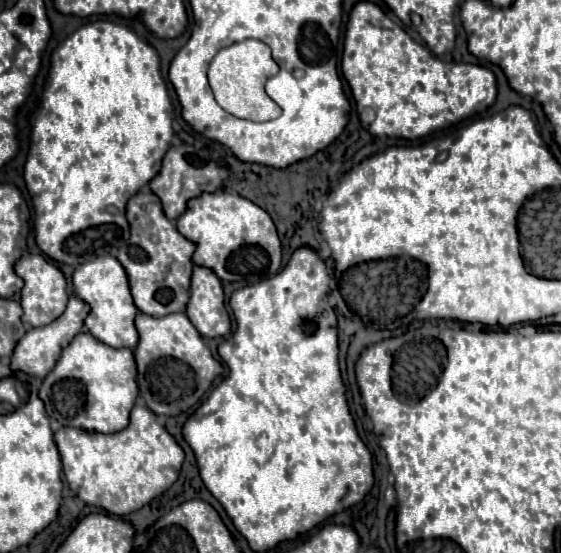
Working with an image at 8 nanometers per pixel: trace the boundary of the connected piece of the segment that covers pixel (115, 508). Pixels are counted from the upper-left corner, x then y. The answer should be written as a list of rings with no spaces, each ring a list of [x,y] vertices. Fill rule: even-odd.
[[[136,405],[130,425],[118,433],[106,435],[66,427],[62,433],[56,433],[56,443],[60,443],[64,477],[70,489],[84,503],[102,507],[112,515],[128,515],[162,495],[178,479],[184,463],[182,447],[146,405]],[[66,441],[70,443],[68,447],[64,447]]]

